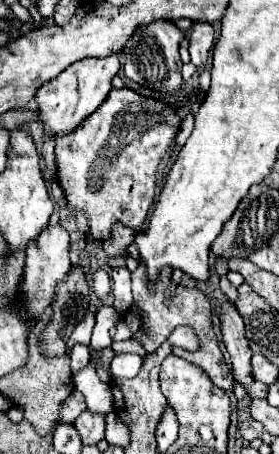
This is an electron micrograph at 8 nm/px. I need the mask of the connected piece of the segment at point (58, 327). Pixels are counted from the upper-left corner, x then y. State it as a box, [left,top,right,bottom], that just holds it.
[41,268,89,356]

